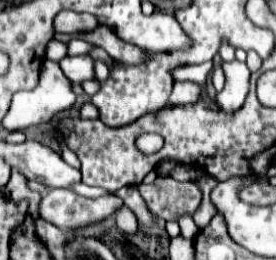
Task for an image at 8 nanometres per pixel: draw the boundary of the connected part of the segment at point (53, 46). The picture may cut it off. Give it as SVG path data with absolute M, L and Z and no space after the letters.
M53 39L53 41L47 45L45 57L47 57L49 61L59 61L59 59L63 59L63 57L65 57L65 43L59 43L59 41Z

